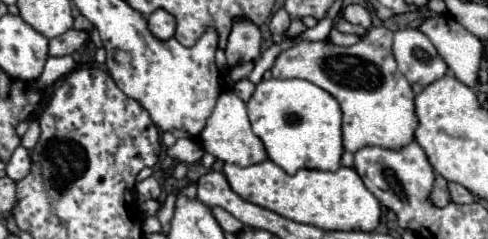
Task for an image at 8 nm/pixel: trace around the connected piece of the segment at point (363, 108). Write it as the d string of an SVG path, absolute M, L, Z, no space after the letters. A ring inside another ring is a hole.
M384 26L370 28L354 46L336 46L328 40L300 40L278 54L272 76L302 78L332 94L344 114L342 136L344 150L348 152L356 152L364 146L402 148L414 140L414 128L418 124L414 114L414 92L396 66L392 56L392 32Z

